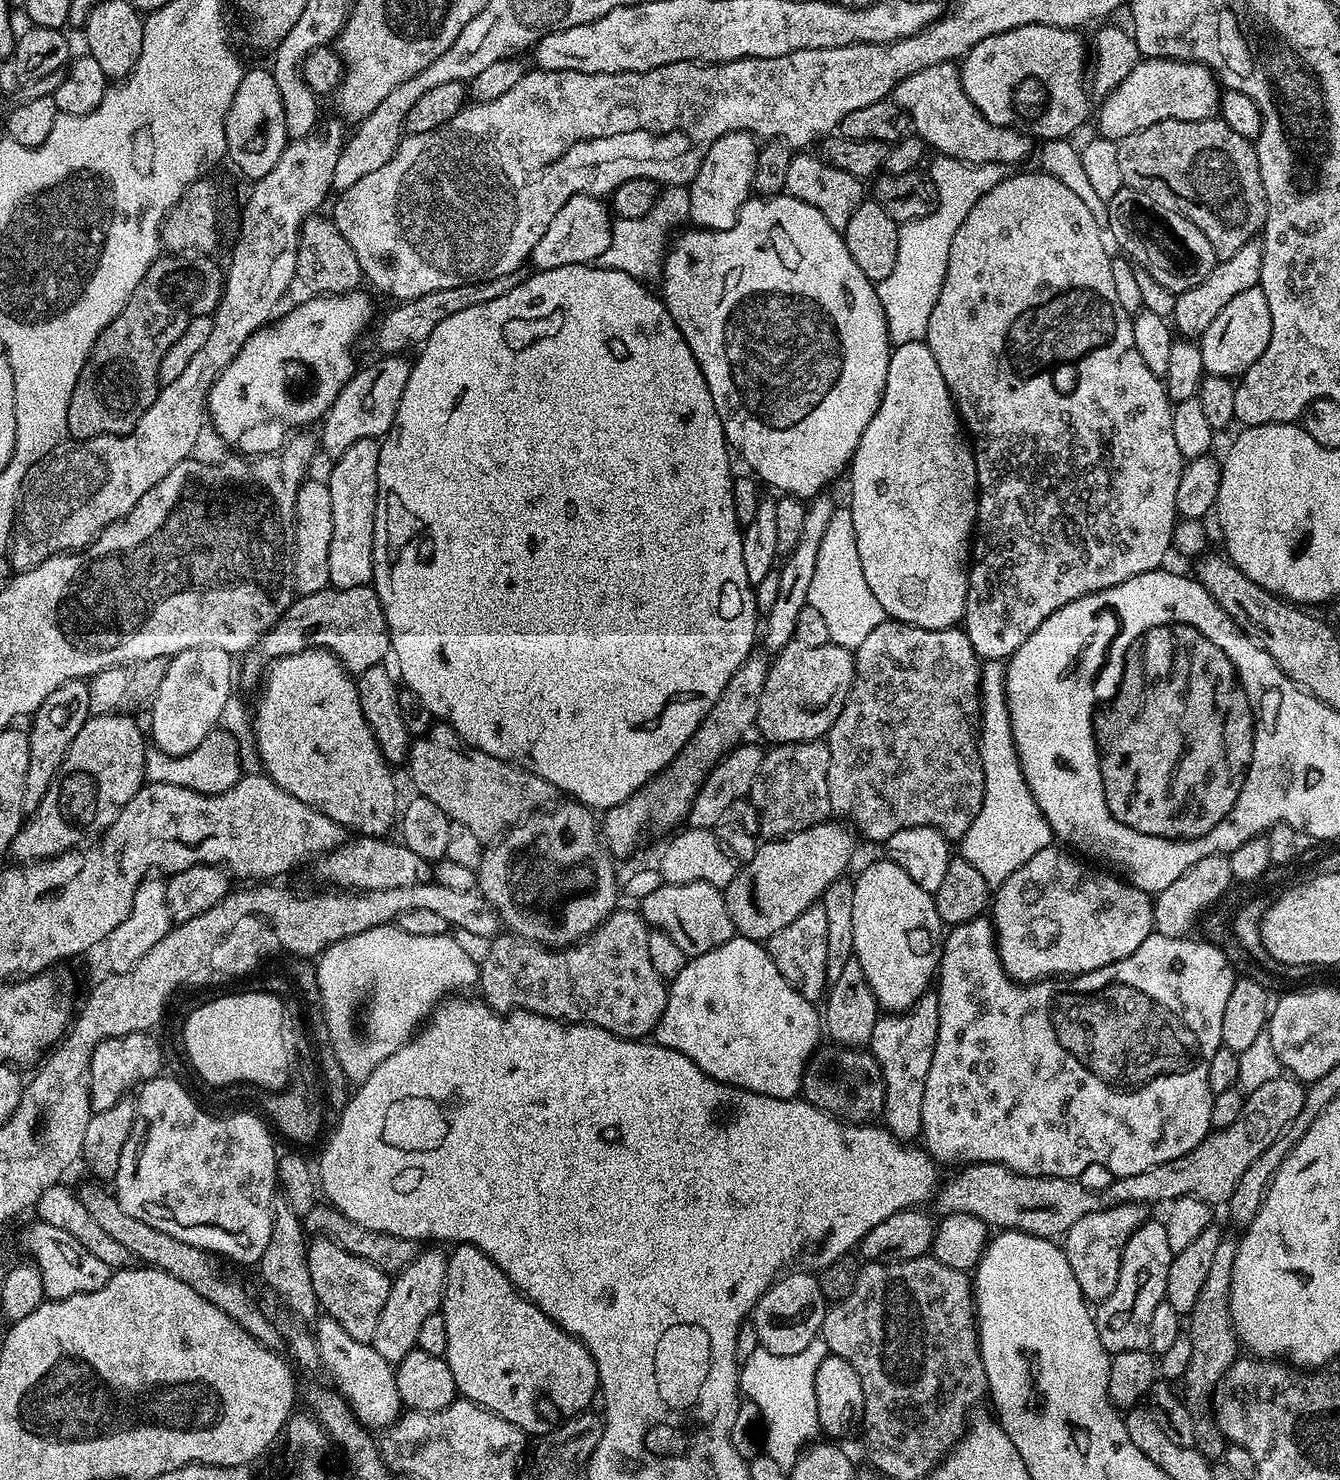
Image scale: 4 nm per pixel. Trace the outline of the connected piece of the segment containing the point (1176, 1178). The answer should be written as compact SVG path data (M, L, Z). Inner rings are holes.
M1281 1074L1272 1082L1260 1086L1253 1092L1247 1093L1241 1113L1238 1114L1236 1122L1230 1126L1213 1131L1194 1150L1182 1154L1182 1158L1174 1158L1170 1162L1162 1162L1162 1166L1154 1166L1142 1174L1133 1176L1121 1176L1113 1179L1109 1188L1101 1192L1091 1192L1086 1185L1080 1184L1076 1178L1058 1178L1057 1176L1027 1176L1018 1174L1001 1164L970 1164L959 1169L960 1176L948 1180L939 1185L934 1193L934 1205L940 1216L958 1214L974 1214L992 1230L1007 1230L1009 1232L1025 1232L1031 1236L1047 1236L1049 1238L1063 1237L1065 1232L1078 1222L1086 1214L1094 1214L1103 1208L1113 1208L1116 1204L1151 1204L1167 1205L1173 1200L1180 1200L1184 1196L1193 1196L1195 1200L1201 1200L1213 1206L1227 1205L1230 1194L1234 1194L1234 1186L1238 1186L1238 1178L1242 1173L1278 1138L1286 1129L1292 1125L1294 1118L1298 1118L1298 1110L1302 1110L1304 1101L1305 1085L1301 1081L1288 1074Z

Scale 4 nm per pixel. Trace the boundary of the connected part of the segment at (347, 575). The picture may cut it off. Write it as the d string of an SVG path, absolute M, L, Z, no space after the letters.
M362 438L346 450L346 454L335 457L332 473L326 476L330 490L330 506L334 513L334 535L330 537L330 578L329 585L334 588L353 588L369 586L374 570L374 522L376 521L376 503L378 502L378 454L380 440Z

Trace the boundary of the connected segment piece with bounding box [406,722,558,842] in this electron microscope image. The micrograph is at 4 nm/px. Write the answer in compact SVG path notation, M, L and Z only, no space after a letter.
M443 722L433 723L426 735L417 736L411 741L406 757L406 769L408 768L409 774L412 775L412 784L417 788L415 791L419 795L425 796L439 809L444 810L451 821L462 822L462 826L467 826L472 833L478 834L480 840L495 841L513 824L520 823L525 816L541 811L545 805L557 799L555 796L558 796L558 790L554 785L538 778L533 772L507 764L504 760L478 751L477 748L452 748L452 740L454 741L454 733L451 726Z

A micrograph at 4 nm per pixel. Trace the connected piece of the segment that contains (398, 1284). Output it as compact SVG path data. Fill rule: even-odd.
M428 1246L425 1250L417 1251L414 1262L406 1266L401 1272L395 1273L392 1289L386 1298L386 1306L382 1306L382 1314L378 1318L378 1326L374 1330L372 1348L386 1358L393 1366L400 1364L406 1354L417 1347L418 1332L428 1315L439 1313L444 1298L444 1283L448 1269L448 1256L443 1247Z

